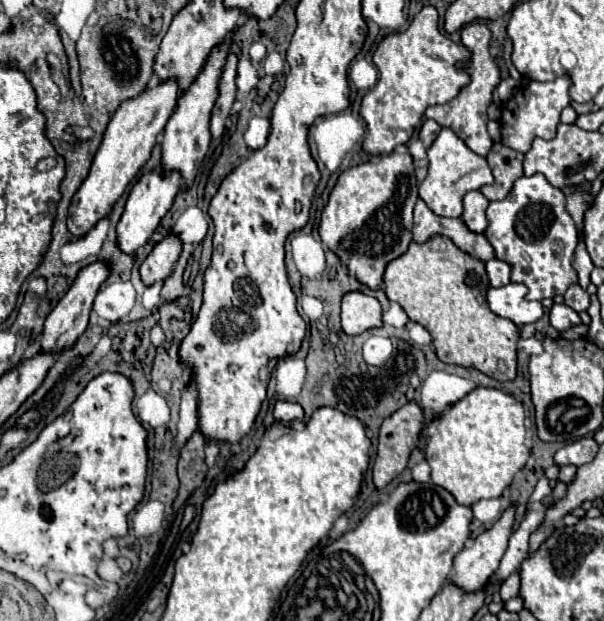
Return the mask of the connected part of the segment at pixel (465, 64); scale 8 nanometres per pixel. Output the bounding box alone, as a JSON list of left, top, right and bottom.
[426,23,500,157]

